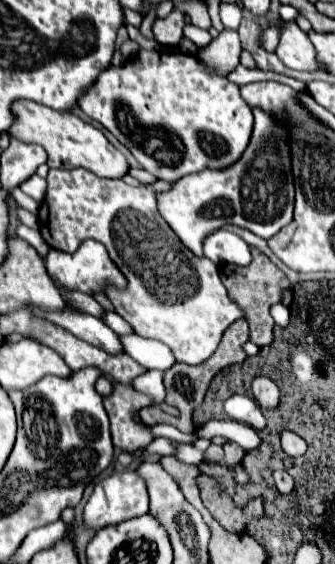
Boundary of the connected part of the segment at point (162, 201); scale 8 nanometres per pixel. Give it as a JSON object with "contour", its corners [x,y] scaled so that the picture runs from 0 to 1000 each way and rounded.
{"contour":[[[758,195],[758,234],[752,248],[740,259],[740,270],[704,287],[704,294],[687,294],[681,301],[609,301],[597,309],[561,309],[519,323],[507,337],[472,340],[472,376],[478,383],[507,397],[507,404],[525,411],[537,429],[579,450],[579,454],[609,454],[603,436],[615,418],[639,415],[675,397],[704,397],[716,404],[734,404],[758,411],[776,422],[806,422],[824,411],[836,411],[854,397],[872,394],[872,369],[878,369],[878,316],[872,316],[872,298],[866,298],[866,273],[860,273],[860,252],[848,252],[848,234],[824,230],[812,223],[812,209],[788,202],[782,195]]]}

